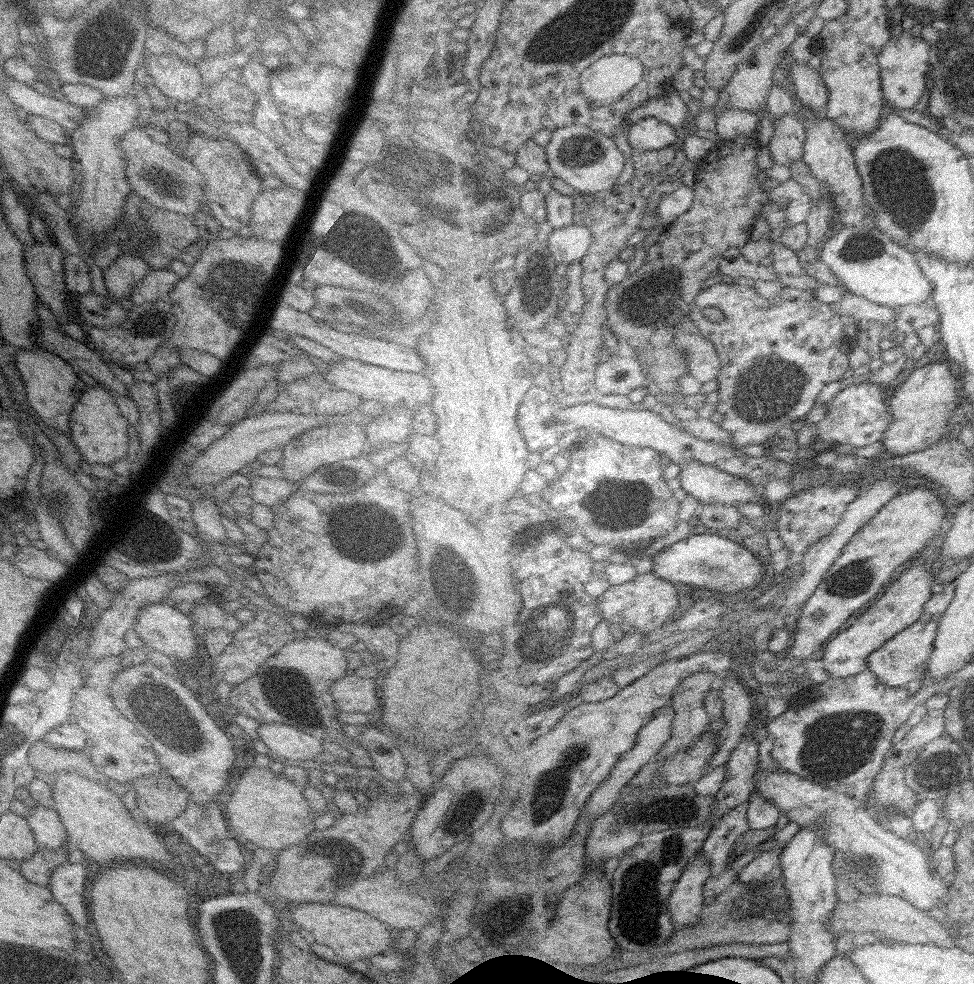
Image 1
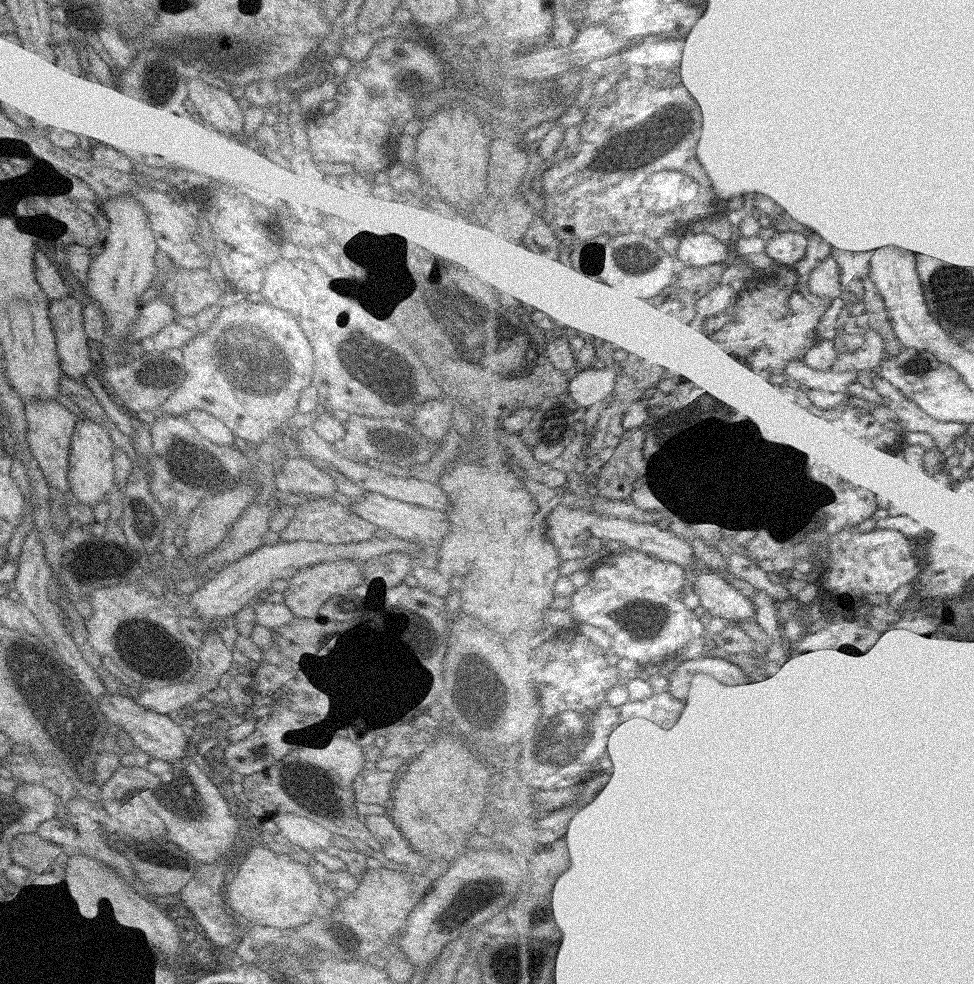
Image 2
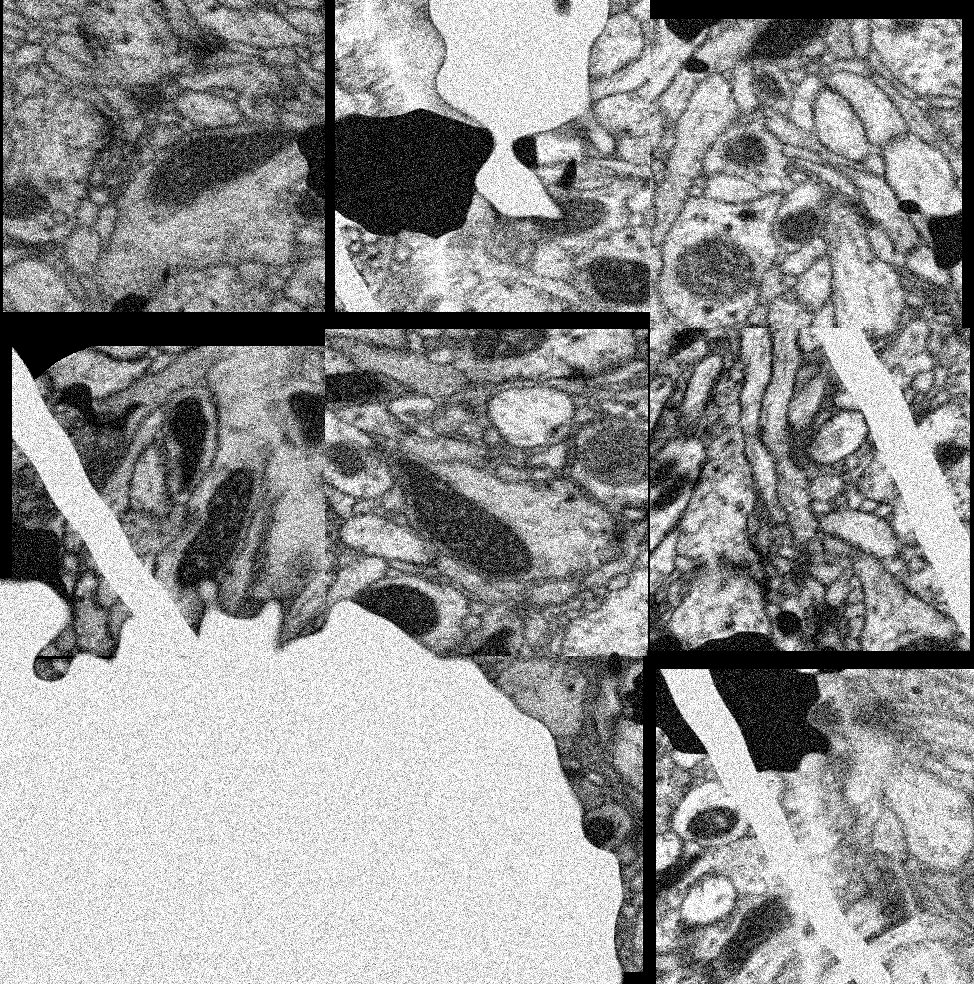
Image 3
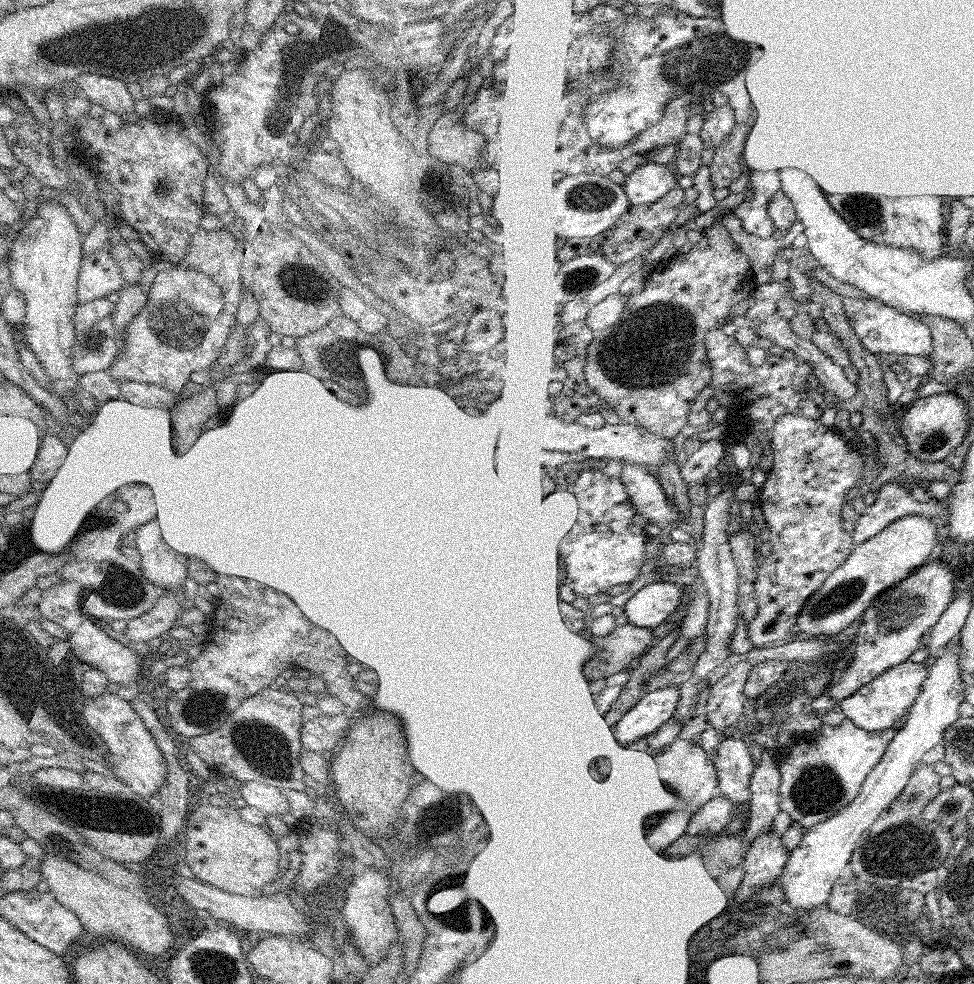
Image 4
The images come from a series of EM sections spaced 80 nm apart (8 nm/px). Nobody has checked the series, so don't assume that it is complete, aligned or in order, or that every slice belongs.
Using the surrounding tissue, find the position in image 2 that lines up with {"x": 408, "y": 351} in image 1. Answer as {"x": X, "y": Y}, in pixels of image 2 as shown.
{"x": 421, "y": 485}

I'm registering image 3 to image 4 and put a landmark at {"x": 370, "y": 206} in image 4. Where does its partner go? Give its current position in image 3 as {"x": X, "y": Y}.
{"x": 901, "y": 732}

